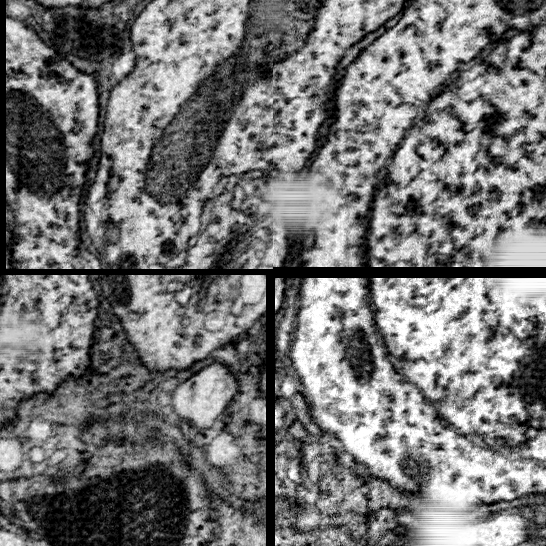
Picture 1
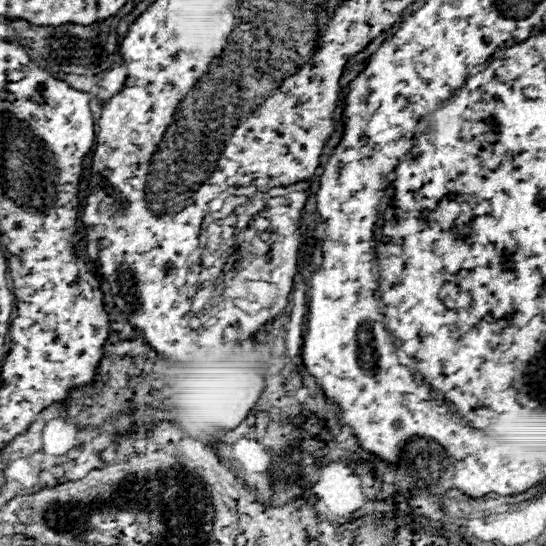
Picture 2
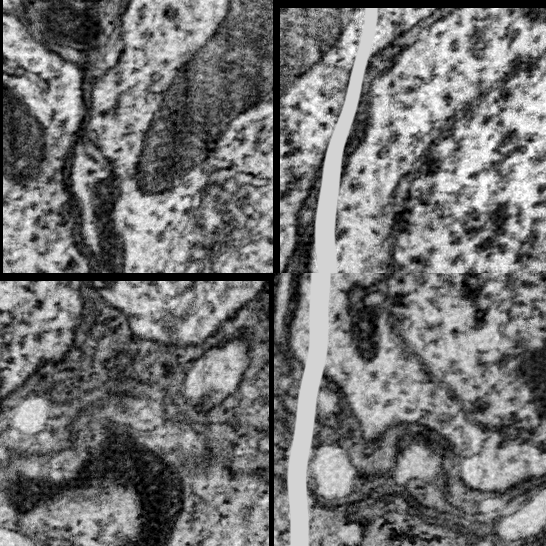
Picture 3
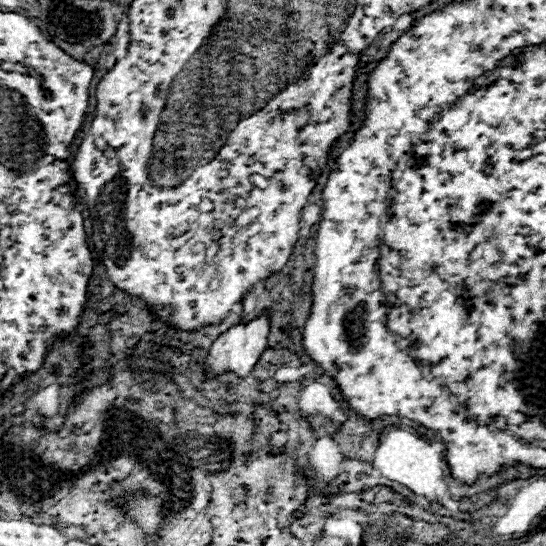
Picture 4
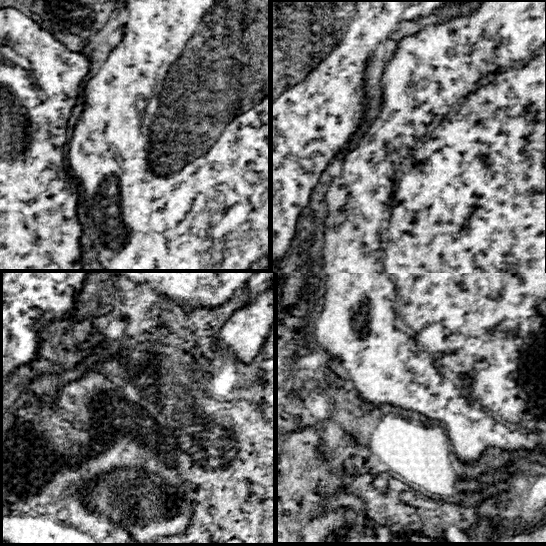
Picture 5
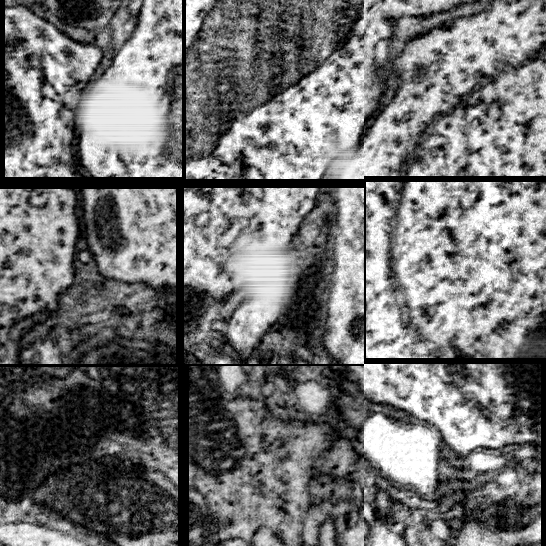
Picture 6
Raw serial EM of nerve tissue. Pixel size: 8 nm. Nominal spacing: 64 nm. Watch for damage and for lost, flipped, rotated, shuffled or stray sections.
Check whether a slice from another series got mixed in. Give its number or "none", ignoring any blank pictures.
none

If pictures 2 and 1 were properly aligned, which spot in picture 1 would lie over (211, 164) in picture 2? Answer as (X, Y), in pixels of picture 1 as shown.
(216, 147)

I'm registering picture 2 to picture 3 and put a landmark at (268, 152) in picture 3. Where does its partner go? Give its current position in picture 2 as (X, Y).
(274, 165)

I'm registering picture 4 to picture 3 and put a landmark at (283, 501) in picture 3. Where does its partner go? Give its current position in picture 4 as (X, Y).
(291, 502)

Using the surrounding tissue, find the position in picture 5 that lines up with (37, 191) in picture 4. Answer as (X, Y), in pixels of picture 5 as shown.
(32, 186)

